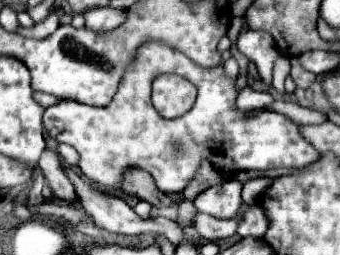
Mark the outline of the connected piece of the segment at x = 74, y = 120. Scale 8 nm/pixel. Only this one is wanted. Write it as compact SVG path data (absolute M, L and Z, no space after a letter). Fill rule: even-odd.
M146 42L138 48L134 62L130 64L114 100L104 106L88 106L80 104L76 100L60 100L54 106L48 106L44 110L44 128L46 132L56 140L70 144L78 154L80 162L78 168L84 176L88 176L92 182L120 190L122 176L128 168L142 168L146 170L156 186L166 194L180 194L194 178L196 170L204 160L210 160L212 166L220 172L240 172L240 170L270 170L270 168L284 168L284 166L296 166L306 168L314 164L320 154L300 136L300 126L294 124L290 118L286 118L280 112L272 110L254 110L254 112L242 112L236 108L236 80L224 74L222 66L216 68L202 68L196 66L190 58L186 58L182 52L166 46L164 42ZM158 72L176 72L184 78L188 78L198 88L198 98L192 110L188 110L184 116L166 120L162 118L150 100L150 84L158 76Z

